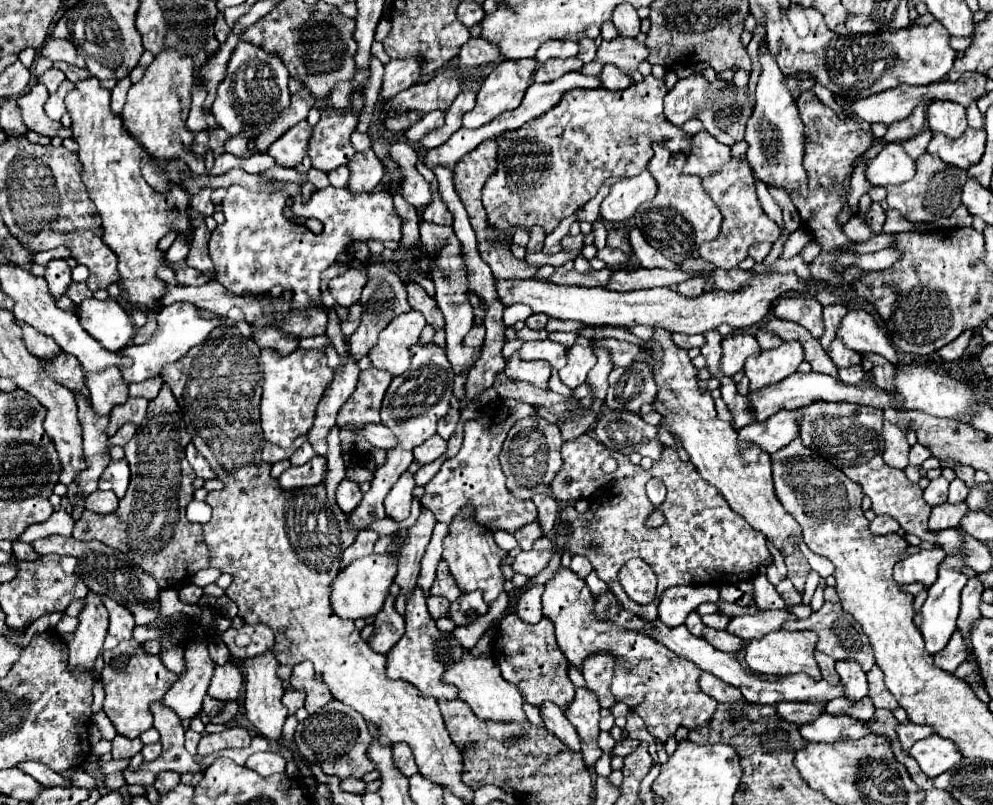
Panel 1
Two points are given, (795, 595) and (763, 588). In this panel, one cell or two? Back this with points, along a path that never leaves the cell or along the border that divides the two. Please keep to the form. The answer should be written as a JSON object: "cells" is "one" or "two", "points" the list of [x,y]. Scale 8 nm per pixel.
{"cells":"two","points":[[776,586],[776,590],[779,593],[779,596],[783,598],[785,604],[787,604],[789,608]]}

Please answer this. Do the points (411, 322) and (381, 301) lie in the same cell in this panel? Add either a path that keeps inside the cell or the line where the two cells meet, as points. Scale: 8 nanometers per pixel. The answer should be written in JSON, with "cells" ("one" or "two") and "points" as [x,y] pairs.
{"cells":"two","points":[[368,356],[369,352],[377,345],[381,330],[384,330],[397,316],[406,314],[412,309]]}

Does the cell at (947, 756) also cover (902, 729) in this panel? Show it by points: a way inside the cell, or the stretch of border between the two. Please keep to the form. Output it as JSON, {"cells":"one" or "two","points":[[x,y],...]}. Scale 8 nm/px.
{"cells":"two","points":[[908,751],[919,740],[923,740],[923,738],[931,736],[932,733]]}

